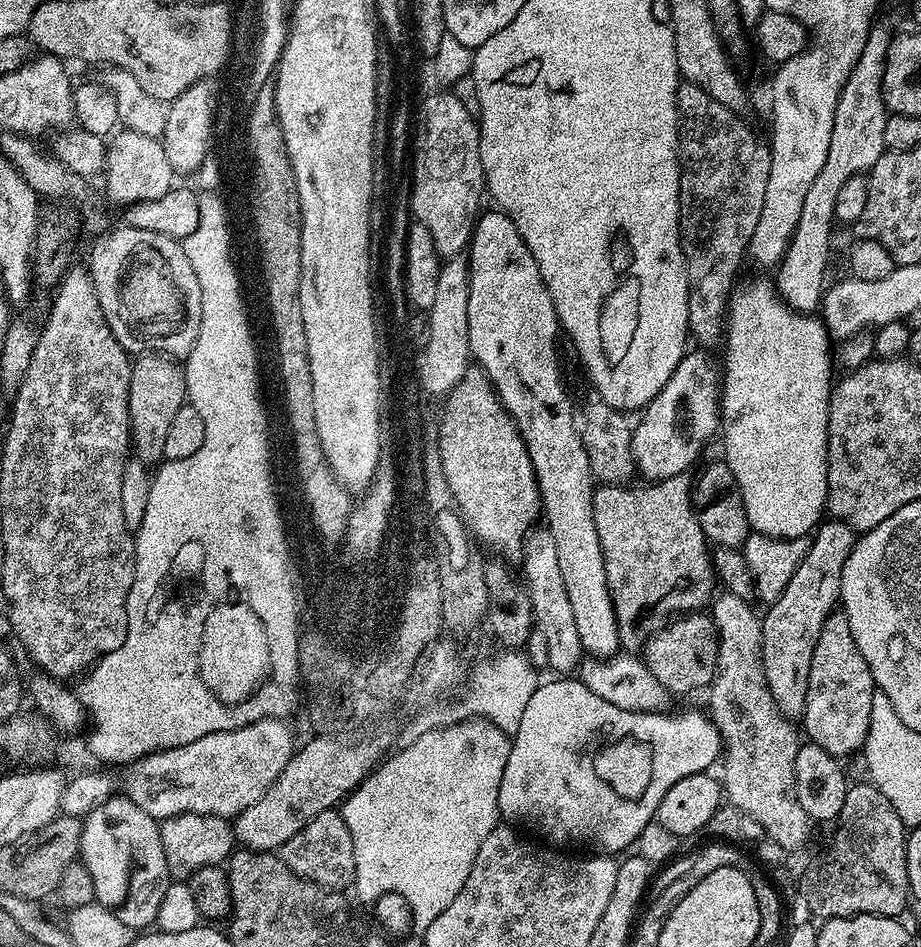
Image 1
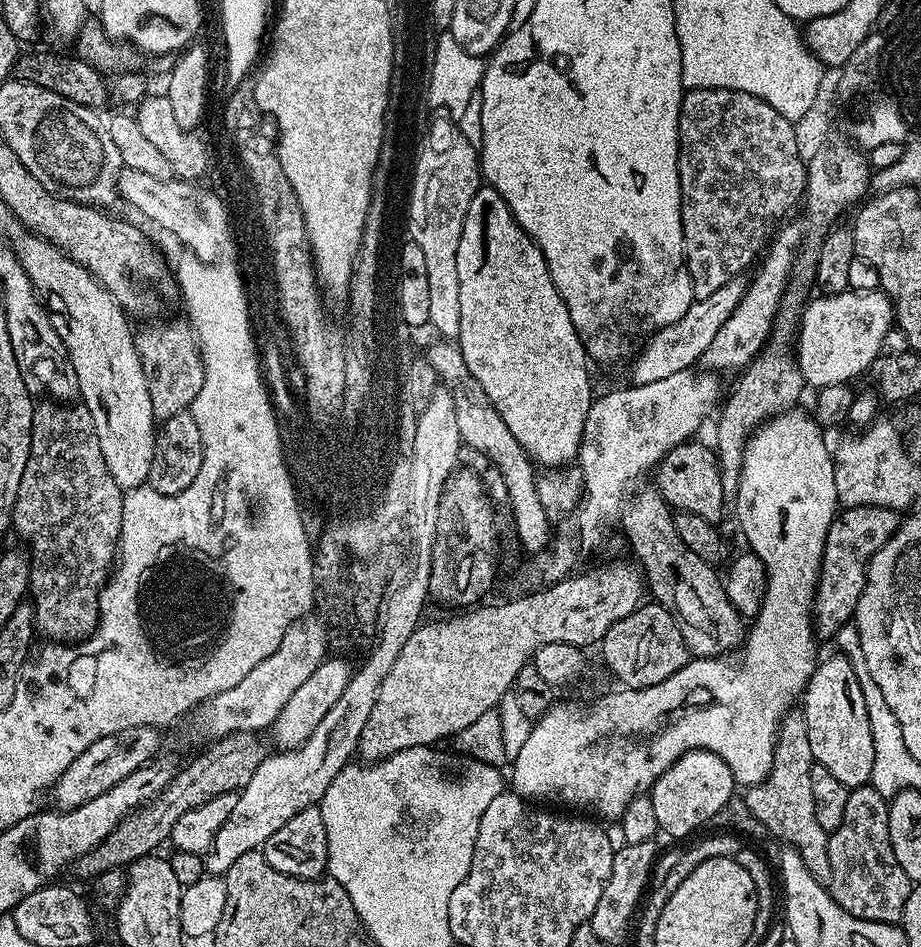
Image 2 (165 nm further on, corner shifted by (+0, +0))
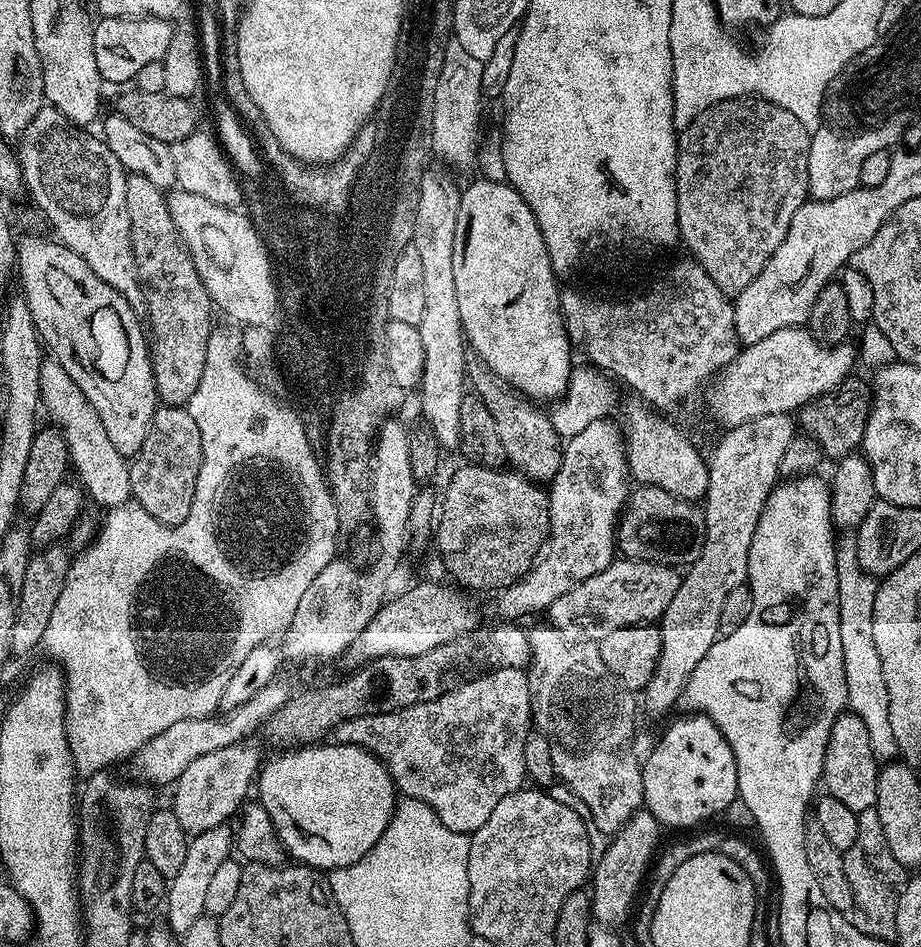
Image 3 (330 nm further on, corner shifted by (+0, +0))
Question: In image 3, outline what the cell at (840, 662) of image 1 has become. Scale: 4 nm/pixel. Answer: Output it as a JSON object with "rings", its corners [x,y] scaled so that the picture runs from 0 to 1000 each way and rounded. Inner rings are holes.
{"rings":[[[923,750],[913,752],[901,771],[901,779],[897,788],[893,820],[894,835],[900,841],[910,843],[910,847],[923,851],[923,855],[927,855],[929,859],[941,853],[950,853],[955,812],[957,808],[945,788],[945,774],[940,772],[936,758],[932,758]]]}

